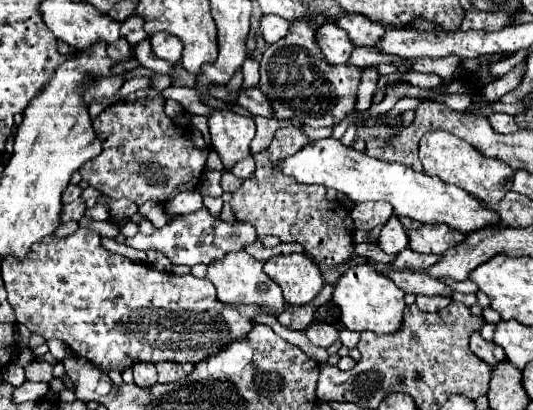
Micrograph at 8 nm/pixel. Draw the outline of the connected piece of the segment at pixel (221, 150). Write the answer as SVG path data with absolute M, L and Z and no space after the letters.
M217 108L207 118L213 150L221 156L227 170L249 156L249 144L255 136L255 122L249 116Z

